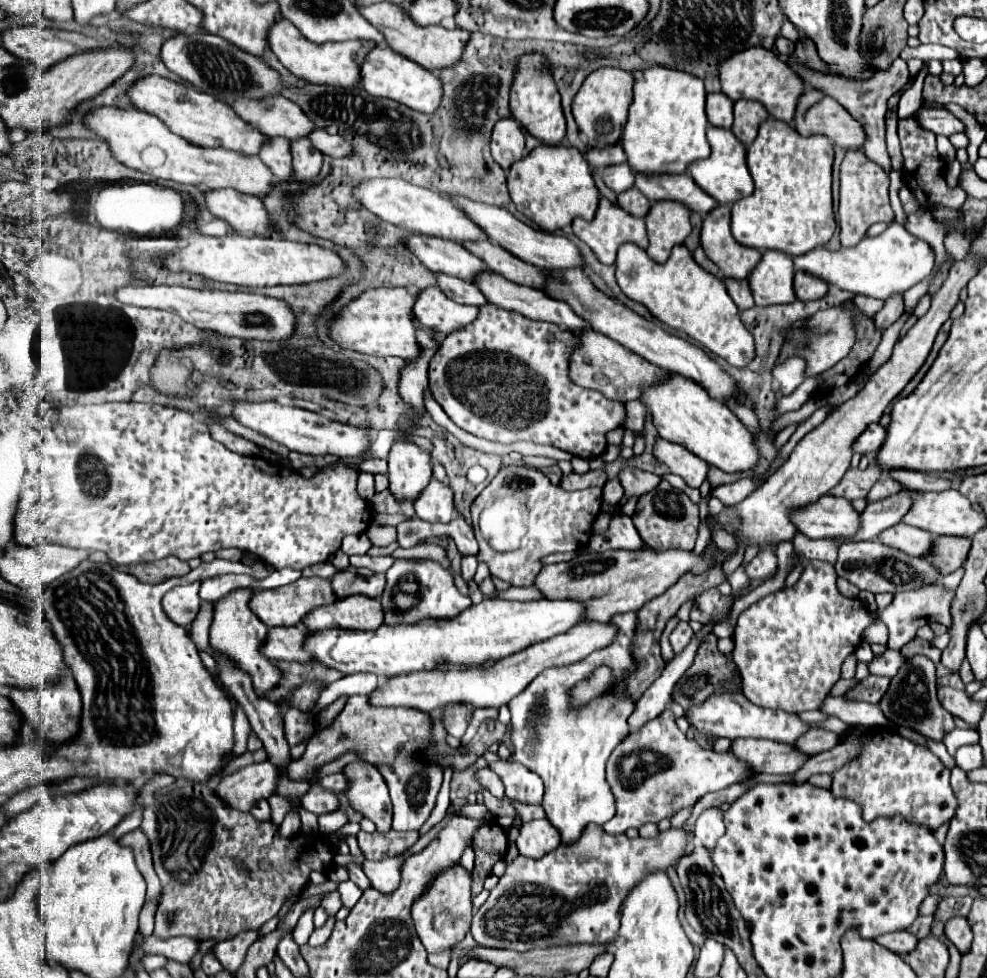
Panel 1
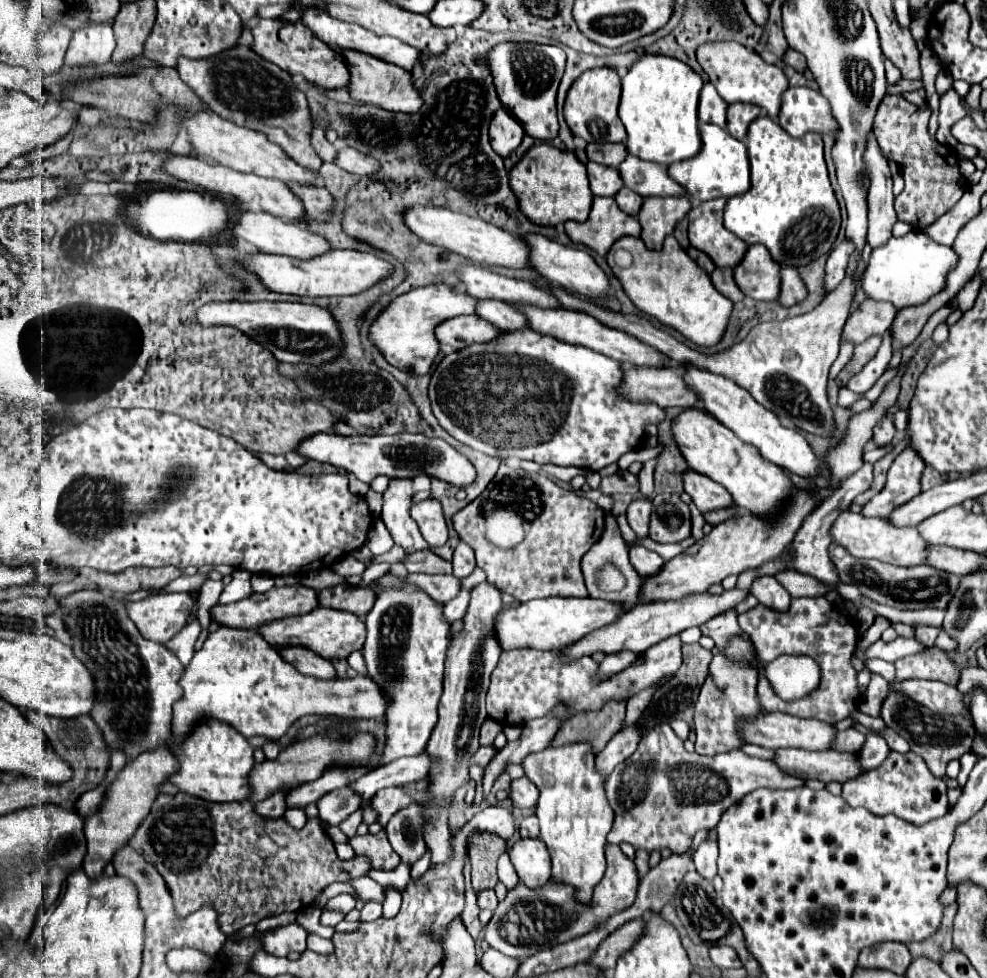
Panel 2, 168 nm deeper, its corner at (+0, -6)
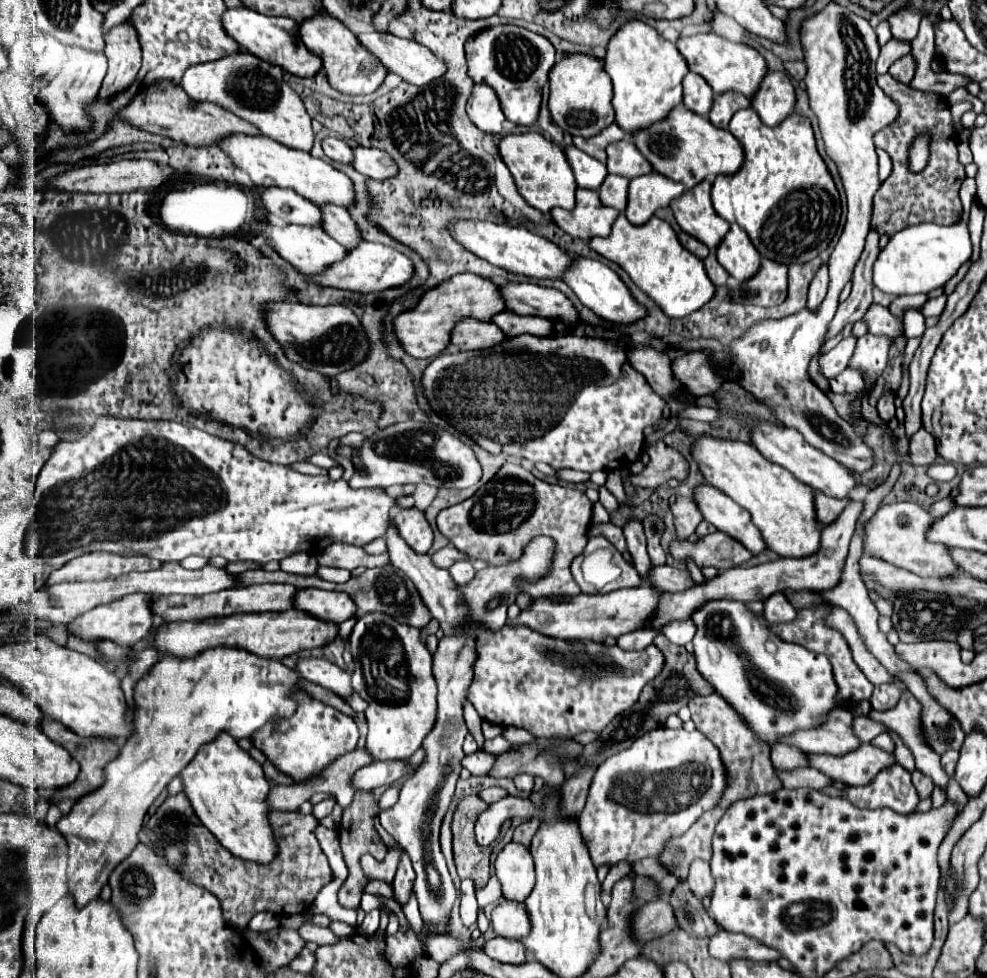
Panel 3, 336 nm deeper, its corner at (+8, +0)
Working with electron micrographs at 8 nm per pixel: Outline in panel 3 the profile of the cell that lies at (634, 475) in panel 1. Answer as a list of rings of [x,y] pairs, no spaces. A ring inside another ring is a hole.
[[[629,517],[625,527],[623,527],[623,533],[625,533],[625,539],[627,539],[627,549],[633,557],[633,565],[641,573],[641,577],[645,579],[647,571],[651,569],[651,561],[649,561],[649,555],[647,555],[647,545],[645,545],[641,521],[635,519],[635,517]]]

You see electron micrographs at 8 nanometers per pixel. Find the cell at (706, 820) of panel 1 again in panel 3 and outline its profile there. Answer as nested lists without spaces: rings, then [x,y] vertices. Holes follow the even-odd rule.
[[[693,861],[689,867],[689,875],[687,875],[687,887],[697,893],[699,897],[711,895],[713,891],[713,877],[709,871],[709,861]]]

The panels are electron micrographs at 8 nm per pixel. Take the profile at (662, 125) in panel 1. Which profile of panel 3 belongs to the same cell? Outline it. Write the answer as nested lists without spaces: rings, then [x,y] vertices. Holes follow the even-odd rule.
[[[643,21],[625,23],[609,41],[605,71],[613,81],[613,109],[615,123],[627,133],[633,135],[657,121],[665,121],[673,107],[683,101],[683,77],[689,73],[687,61],[681,57],[679,49],[665,41]]]

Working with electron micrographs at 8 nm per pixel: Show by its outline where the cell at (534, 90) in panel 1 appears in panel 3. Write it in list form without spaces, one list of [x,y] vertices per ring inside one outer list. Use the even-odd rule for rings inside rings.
[[[495,25],[483,29],[465,43],[469,77],[475,83],[493,87],[505,117],[523,127],[533,127],[539,119],[541,87],[555,65],[555,55],[555,47],[543,35],[515,25]]]

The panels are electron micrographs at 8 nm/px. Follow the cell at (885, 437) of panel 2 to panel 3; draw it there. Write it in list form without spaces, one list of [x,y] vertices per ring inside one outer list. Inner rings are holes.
[[[885,393],[885,395],[879,399],[877,411],[879,411],[881,421],[885,421],[885,423],[889,423],[889,421],[895,417],[895,405],[893,405],[893,395],[891,395],[891,393]]]

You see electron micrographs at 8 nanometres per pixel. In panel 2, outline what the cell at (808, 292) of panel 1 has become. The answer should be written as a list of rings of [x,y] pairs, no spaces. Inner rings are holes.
[[[781,267],[781,291],[777,297],[777,303],[781,307],[791,307],[799,301],[803,301],[807,295],[807,287],[793,267]]]

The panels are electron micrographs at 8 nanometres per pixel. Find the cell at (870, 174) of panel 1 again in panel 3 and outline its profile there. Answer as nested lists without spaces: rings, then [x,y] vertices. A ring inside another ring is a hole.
[[[823,263],[817,271],[817,275],[813,277],[811,285],[809,285],[809,309],[817,309],[819,303],[823,301],[825,293],[827,293],[827,283],[829,283],[829,275],[827,275],[827,263]]]

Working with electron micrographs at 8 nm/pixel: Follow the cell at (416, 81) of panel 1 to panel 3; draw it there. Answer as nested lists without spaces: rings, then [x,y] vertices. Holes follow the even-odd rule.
[[[323,13],[319,17],[303,21],[299,29],[301,29],[301,41],[307,45],[307,49],[323,59],[323,69],[327,71],[327,79],[333,89],[345,95],[371,95],[383,85],[383,79],[389,73],[385,65],[381,65],[377,57],[373,57],[367,49],[363,49],[355,41],[355,35],[337,17]]]

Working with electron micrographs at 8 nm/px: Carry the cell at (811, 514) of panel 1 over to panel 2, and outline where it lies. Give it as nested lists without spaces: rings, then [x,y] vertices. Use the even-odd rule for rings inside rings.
[[[845,511],[837,523],[833,523],[831,537],[837,545],[849,549],[853,557],[861,559],[877,559],[899,567],[915,567],[927,563],[927,549],[929,543],[919,535],[917,527],[897,527],[887,519],[865,519],[859,513]]]

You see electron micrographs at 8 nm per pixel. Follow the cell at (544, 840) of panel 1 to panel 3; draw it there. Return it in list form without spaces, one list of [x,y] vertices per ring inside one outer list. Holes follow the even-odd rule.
[[[515,841],[507,843],[497,855],[495,873],[503,887],[503,897],[513,901],[525,901],[535,885],[533,873],[533,855],[527,845],[517,845]]]

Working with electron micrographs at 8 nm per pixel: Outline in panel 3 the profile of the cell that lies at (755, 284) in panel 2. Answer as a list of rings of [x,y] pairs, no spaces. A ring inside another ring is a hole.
[[[731,225],[727,237],[717,247],[717,259],[737,281],[749,281],[749,277],[761,269],[759,253],[753,249],[753,243],[737,225]]]

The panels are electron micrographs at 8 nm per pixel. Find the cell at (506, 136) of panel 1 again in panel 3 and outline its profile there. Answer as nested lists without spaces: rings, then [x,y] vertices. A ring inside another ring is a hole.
[[[475,85],[473,95],[467,101],[467,113],[473,125],[477,125],[483,133],[497,135],[503,131],[505,115],[501,111],[499,99],[489,85]]]

